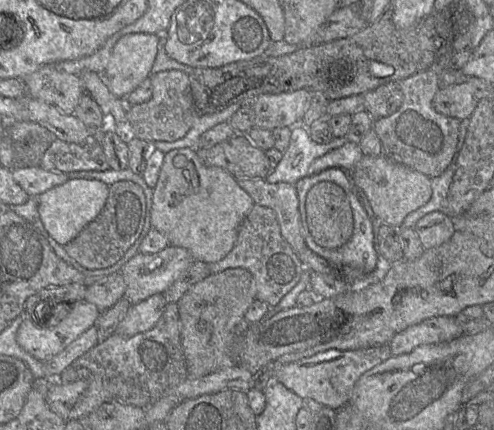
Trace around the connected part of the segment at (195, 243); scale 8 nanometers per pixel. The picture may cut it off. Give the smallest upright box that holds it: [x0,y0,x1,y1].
[151,148,255,263]

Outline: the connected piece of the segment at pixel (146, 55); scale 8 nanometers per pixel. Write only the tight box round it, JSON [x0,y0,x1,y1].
[103,33,158,99]

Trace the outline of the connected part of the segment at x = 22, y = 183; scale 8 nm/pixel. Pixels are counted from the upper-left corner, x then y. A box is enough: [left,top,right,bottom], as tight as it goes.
[11,165,68,197]

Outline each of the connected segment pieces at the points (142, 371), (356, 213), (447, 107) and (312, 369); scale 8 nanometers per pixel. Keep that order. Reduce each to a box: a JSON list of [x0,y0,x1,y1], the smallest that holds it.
[[71,304,189,408],[294,168,379,273],[433,84,477,120],[267,344,392,410]]

